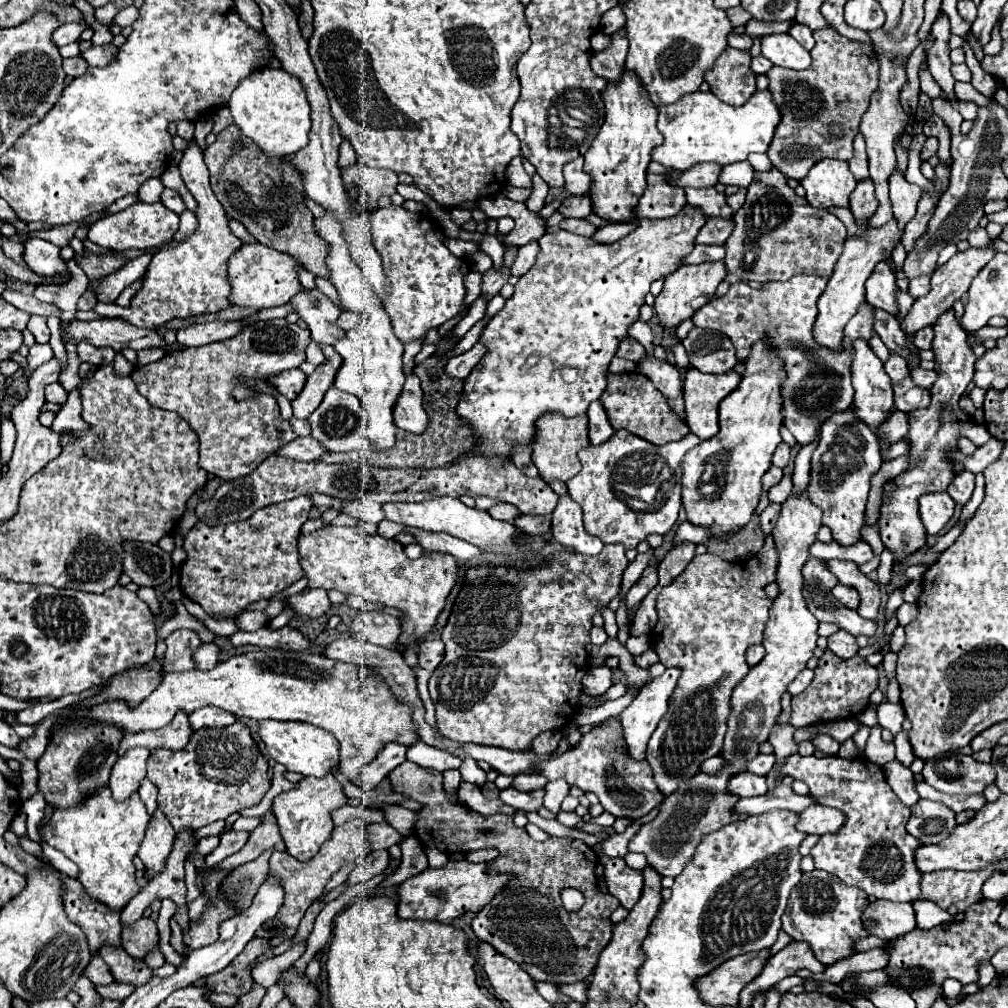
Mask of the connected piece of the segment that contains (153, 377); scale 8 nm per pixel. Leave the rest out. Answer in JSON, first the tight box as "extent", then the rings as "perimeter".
{"extent":[131,319,309,481],"perimeter":[[[287,319],[259,321],[255,327],[247,327],[227,341],[191,347],[183,353],[167,353],[155,363],[139,365],[133,369],[131,377],[139,393],[153,407],[179,413],[197,433],[201,443],[199,467],[229,481],[249,475],[269,455],[297,437],[289,421],[279,415],[275,397],[253,391],[255,397],[251,401],[237,403],[231,395],[231,385],[239,381],[239,373],[249,379],[265,381],[267,375],[299,367],[305,361],[309,341],[307,329],[301,329]]]}

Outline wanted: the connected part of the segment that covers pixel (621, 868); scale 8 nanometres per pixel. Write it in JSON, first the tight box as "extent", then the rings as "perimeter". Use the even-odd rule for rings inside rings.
{"extent":[599,855,643,911],"perimeter":[[[603,855],[599,857],[599,863],[605,867],[603,879],[607,883],[607,891],[621,901],[621,907],[631,911],[643,891],[643,873],[627,867],[623,859]]]}

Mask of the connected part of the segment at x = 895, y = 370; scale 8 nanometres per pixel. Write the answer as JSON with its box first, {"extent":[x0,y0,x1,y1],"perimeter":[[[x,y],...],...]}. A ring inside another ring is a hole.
{"extent":[885,353,909,385],"perimeter":[[[891,353],[889,361],[887,361],[887,365],[885,365],[885,371],[887,371],[887,375],[891,377],[893,385],[899,385],[905,377],[909,377],[909,369],[907,369],[905,359],[899,357],[899,355],[893,355],[893,353]]]}

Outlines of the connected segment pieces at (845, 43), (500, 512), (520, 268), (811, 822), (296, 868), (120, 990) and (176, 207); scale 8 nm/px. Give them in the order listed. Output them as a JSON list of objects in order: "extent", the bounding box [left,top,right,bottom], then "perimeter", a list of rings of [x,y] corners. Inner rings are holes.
[{"extent":[767,27,879,181],"perimeter":[[[831,27],[815,31],[813,37],[817,43],[811,49],[811,67],[805,71],[771,67],[767,71],[769,91],[783,113],[767,155],[785,177],[797,181],[805,179],[809,169],[821,159],[835,157],[849,161],[853,157],[853,139],[859,133],[859,121],[879,81],[877,55],[871,45],[851,41]]]},{"extent":[487,503,519,521],"perimeter":[[[497,503],[493,507],[487,509],[487,513],[499,521],[513,521],[519,515],[519,509],[515,509],[515,505],[507,505],[507,503]]]},{"extent":[511,241,539,277],"perimeter":[[[531,241],[531,243],[527,243],[525,247],[521,247],[521,249],[517,251],[517,255],[515,255],[513,265],[511,265],[511,275],[521,277],[521,275],[525,273],[525,269],[527,269],[527,267],[531,267],[531,265],[535,263],[537,253],[539,253],[537,241]]]},{"extent":[795,805,843,835],"perimeter":[[[809,805],[799,813],[799,821],[795,825],[797,831],[807,835],[825,835],[835,833],[843,825],[843,813],[825,805]]]},{"extent":[269,817,373,927],"perimeter":[[[363,817],[349,819],[347,823],[335,827],[333,837],[319,849],[319,853],[317,853],[311,861],[305,861],[305,863],[293,859],[293,857],[291,857],[289,853],[285,853],[285,851],[283,851],[283,853],[281,853],[281,851],[273,851],[271,861],[269,861],[269,865],[271,865],[271,871],[269,871],[269,873],[279,875],[281,885],[283,885],[283,889],[285,889],[285,903],[283,903],[283,907],[281,907],[279,913],[277,913],[277,919],[281,919],[283,923],[287,923],[287,927],[289,927],[289,923],[293,923],[293,927],[299,927],[299,921],[301,921],[303,913],[307,911],[307,907],[309,907],[315,899],[319,899],[319,897],[323,895],[323,887],[325,887],[325,883],[329,881],[329,877],[331,877],[335,871],[339,871],[341,867],[345,867],[347,863],[351,863],[353,859],[365,857],[365,855],[369,855],[369,853],[373,851],[371,845],[369,845],[369,841],[367,841],[365,827],[367,827],[367,821],[365,821]]]},{"extent":[95,981,135,999],"perimeter":[[[113,981],[111,985],[95,985],[95,991],[105,999],[127,999],[135,991],[135,985]]]},{"extent":[161,189,185,215],"perimeter":[[[165,189],[165,191],[161,193],[161,203],[163,203],[169,211],[173,211],[173,213],[177,213],[177,215],[181,215],[181,213],[185,211],[185,203],[181,203],[181,197],[179,197],[175,191],[171,191],[171,189]]]}]

